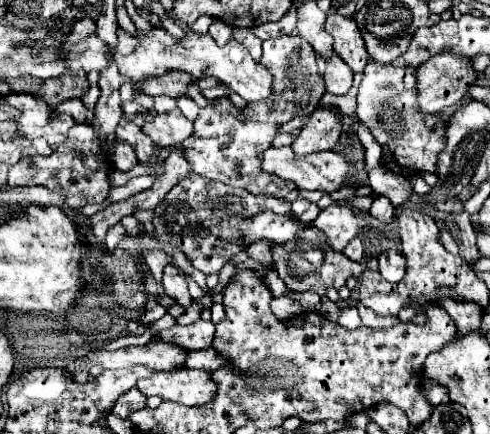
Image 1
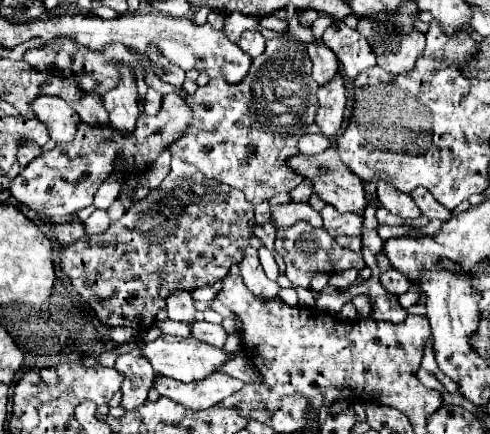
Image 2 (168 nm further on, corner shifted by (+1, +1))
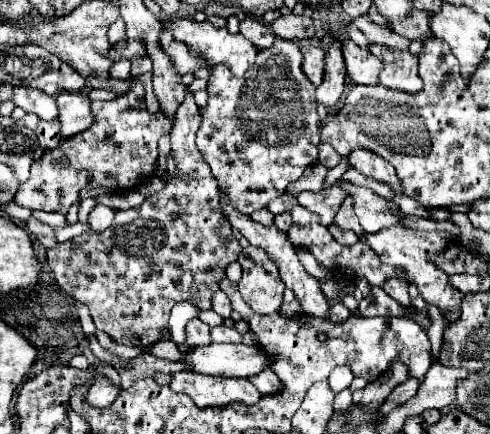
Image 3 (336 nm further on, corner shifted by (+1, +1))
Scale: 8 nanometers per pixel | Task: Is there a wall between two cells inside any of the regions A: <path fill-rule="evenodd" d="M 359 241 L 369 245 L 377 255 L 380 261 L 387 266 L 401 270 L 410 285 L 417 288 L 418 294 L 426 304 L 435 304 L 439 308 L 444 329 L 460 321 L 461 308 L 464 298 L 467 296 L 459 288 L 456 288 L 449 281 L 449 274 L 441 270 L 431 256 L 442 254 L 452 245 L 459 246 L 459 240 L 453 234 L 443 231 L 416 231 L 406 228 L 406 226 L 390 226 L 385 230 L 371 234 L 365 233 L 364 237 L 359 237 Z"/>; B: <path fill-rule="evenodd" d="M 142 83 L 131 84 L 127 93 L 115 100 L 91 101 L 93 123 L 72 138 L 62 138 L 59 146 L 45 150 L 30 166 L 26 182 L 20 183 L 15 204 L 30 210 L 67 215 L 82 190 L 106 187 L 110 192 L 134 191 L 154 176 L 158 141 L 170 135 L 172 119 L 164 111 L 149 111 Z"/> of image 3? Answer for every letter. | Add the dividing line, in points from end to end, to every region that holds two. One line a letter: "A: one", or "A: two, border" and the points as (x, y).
A: one
B: one

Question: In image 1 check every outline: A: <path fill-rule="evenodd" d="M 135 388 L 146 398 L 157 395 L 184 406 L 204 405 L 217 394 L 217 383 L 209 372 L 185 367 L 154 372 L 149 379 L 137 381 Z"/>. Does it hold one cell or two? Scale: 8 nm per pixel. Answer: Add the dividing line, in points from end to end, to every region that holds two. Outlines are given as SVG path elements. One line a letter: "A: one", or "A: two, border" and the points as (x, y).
A: one

